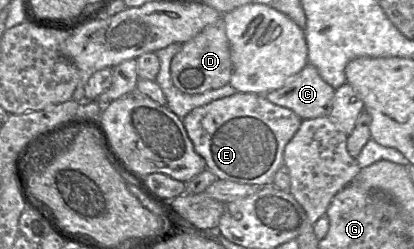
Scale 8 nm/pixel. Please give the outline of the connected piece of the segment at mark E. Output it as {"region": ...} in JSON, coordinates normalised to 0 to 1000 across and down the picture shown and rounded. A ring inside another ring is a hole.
{"region":[[[570,369],[466,438],[440,486],[473,614],[495,643],[500,679],[524,719],[633,751],[659,743],[664,695],[686,655],[686,598],[722,518],[729,478],[705,442],[655,414],[638,382]]]}

